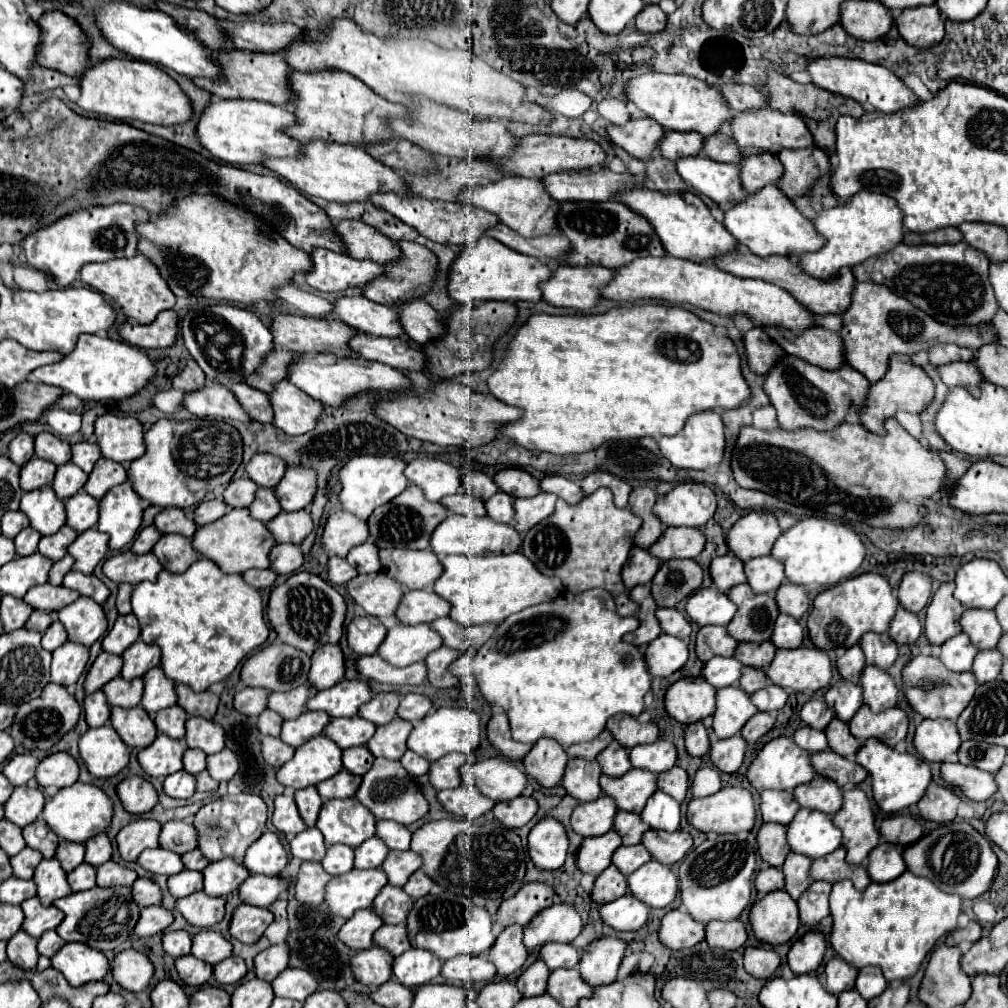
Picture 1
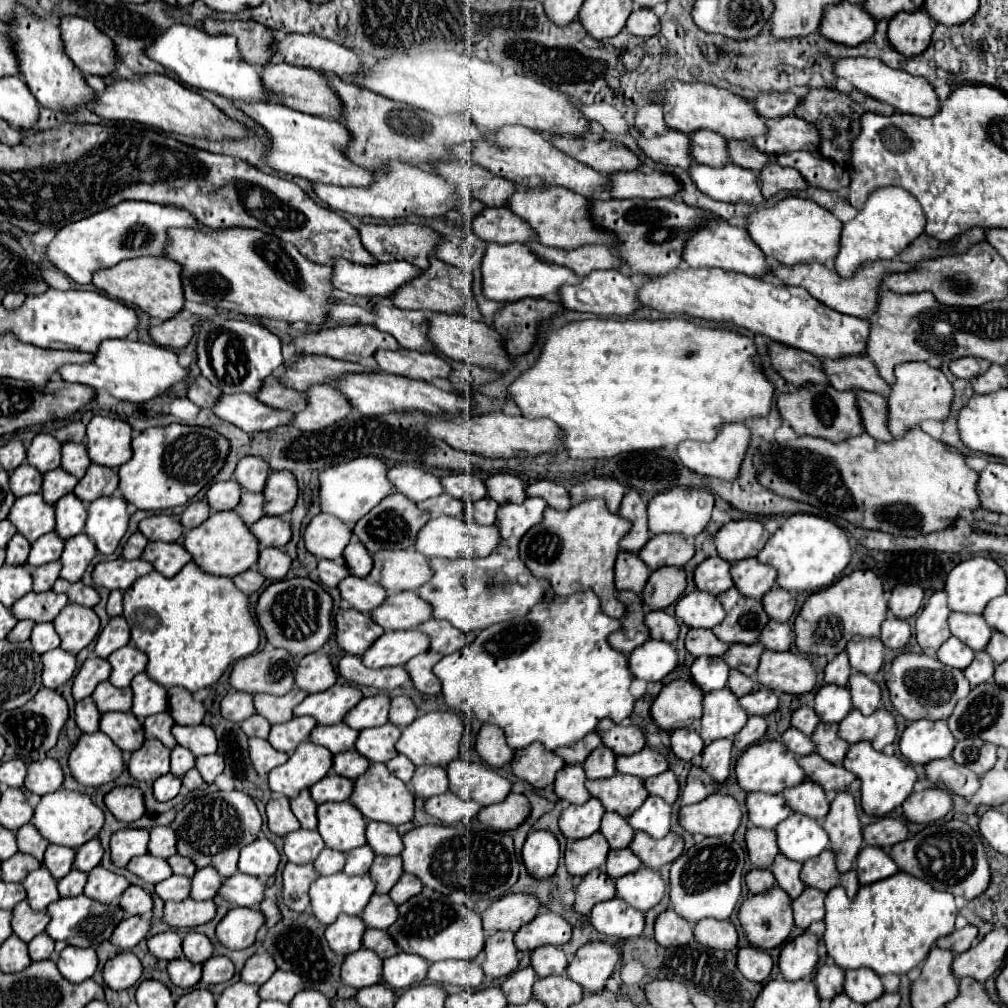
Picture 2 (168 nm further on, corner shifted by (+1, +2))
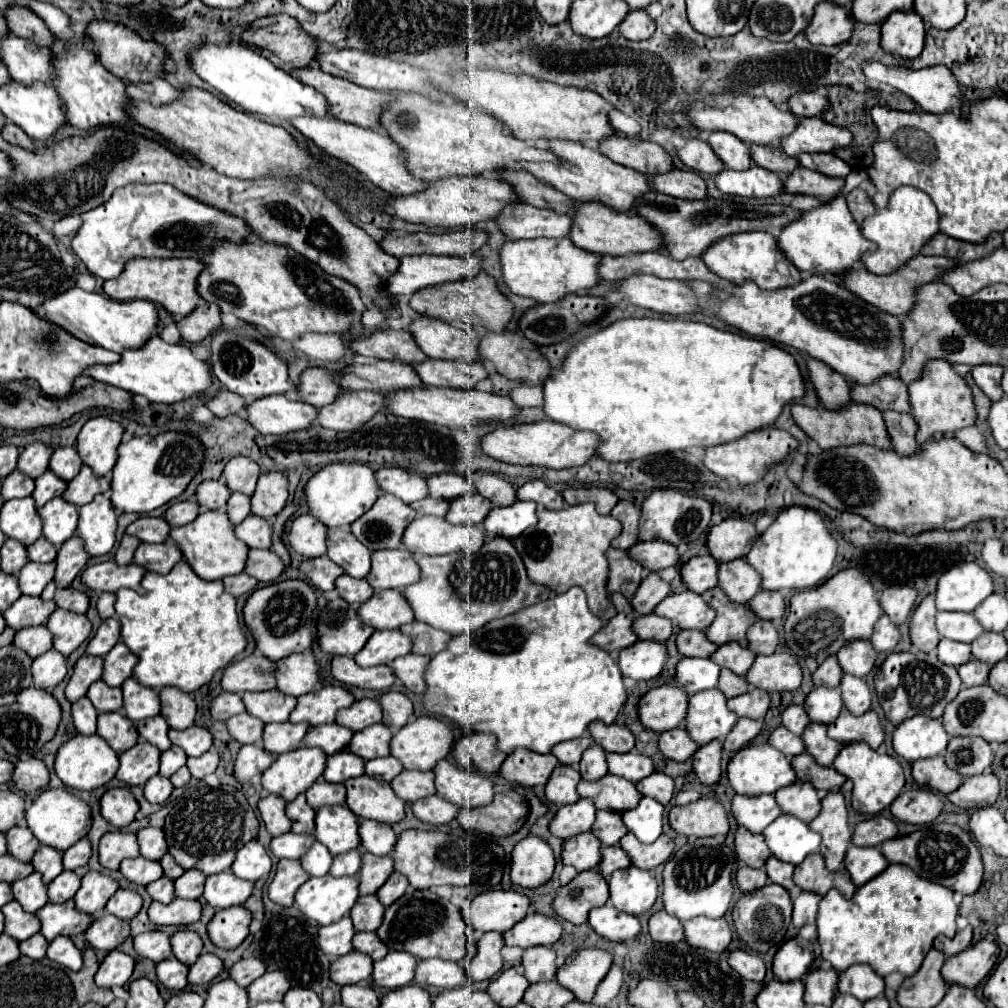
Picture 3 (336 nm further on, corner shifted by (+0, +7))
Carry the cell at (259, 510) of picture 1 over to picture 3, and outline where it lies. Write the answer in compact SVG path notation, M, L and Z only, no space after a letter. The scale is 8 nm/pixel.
M240 492L232 494L226 504L226 514L234 526L240 524L246 516L250 516L250 496L244 496Z

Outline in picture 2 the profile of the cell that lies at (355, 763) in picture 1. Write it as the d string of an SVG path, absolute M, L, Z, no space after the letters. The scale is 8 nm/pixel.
M355 749L333 757L333 771L341 777L347 777L347 779L357 779L359 775L363 775L367 771L367 767L369 767L369 759L363 757Z

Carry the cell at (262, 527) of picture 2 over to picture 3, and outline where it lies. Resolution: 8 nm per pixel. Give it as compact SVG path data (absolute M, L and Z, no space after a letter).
M246 516L244 522L236 526L236 538L240 538L248 548L270 548L272 546L272 524L260 516Z

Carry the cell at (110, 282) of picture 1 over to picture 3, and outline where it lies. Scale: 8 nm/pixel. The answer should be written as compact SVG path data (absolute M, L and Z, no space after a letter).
M172 258L172 260L130 260L124 272L104 282L104 292L114 300L150 300L162 304L174 316L188 316L198 306L198 274L206 266L196 258Z

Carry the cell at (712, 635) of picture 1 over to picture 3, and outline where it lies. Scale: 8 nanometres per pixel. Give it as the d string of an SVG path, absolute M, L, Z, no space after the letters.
M680 630L676 636L676 646L682 656L692 658L708 658L716 650L716 644L712 644L704 632L696 630Z

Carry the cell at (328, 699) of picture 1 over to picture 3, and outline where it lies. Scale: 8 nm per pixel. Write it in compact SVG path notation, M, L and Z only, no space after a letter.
M324 686L310 694L298 696L298 704L290 714L290 722L308 722L310 726L332 724L340 708L352 706L354 696L342 686Z

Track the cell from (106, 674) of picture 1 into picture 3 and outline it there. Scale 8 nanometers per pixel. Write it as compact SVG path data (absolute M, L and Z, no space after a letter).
M86 654L74 664L74 672L72 672L70 682L64 690L64 696L70 702L76 702L86 694L90 684L100 680L100 678L102 678L102 658Z

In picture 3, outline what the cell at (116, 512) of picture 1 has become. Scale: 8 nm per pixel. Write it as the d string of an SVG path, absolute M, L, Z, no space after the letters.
M110 492L96 496L92 502L78 508L78 530L76 534L84 542L88 556L108 554L116 540L118 516L110 504Z

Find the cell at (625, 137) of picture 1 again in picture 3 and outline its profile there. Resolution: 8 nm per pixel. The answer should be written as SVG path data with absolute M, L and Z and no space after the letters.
M698 138L686 140L684 148L678 150L678 156L688 168L692 168L696 172L704 172L704 174L716 176L718 172L722 172L726 168L724 162L714 154L710 144L704 142L704 140L698 140Z

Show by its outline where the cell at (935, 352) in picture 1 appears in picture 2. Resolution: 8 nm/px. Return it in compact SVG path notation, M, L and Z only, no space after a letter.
M961 357L961 359L953 359L949 363L949 371L955 377L967 379L967 377L975 377L975 373L983 373L983 369L987 369L987 365L991 365L985 359L977 359L977 357Z

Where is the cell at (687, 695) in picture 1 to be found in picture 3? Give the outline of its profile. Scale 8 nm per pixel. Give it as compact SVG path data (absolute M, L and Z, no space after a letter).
M664 684L648 690L640 698L638 718L644 728L654 732L666 732L682 724L686 708L688 708L688 694L674 684Z

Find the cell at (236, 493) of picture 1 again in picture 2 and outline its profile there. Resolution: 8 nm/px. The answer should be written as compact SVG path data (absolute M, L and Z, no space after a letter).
M229 479L225 483L213 483L207 491L207 503L213 511L227 511L235 509L241 497L241 485L235 479Z

